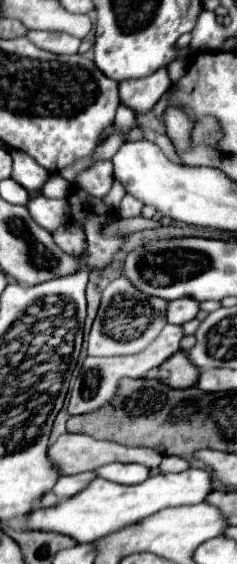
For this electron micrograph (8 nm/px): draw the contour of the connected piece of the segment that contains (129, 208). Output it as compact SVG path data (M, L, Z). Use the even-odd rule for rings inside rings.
M125 196L121 200L121 206L115 210L115 214L119 218L133 218L133 216L139 216L143 204L139 200L133 200L133 196Z

